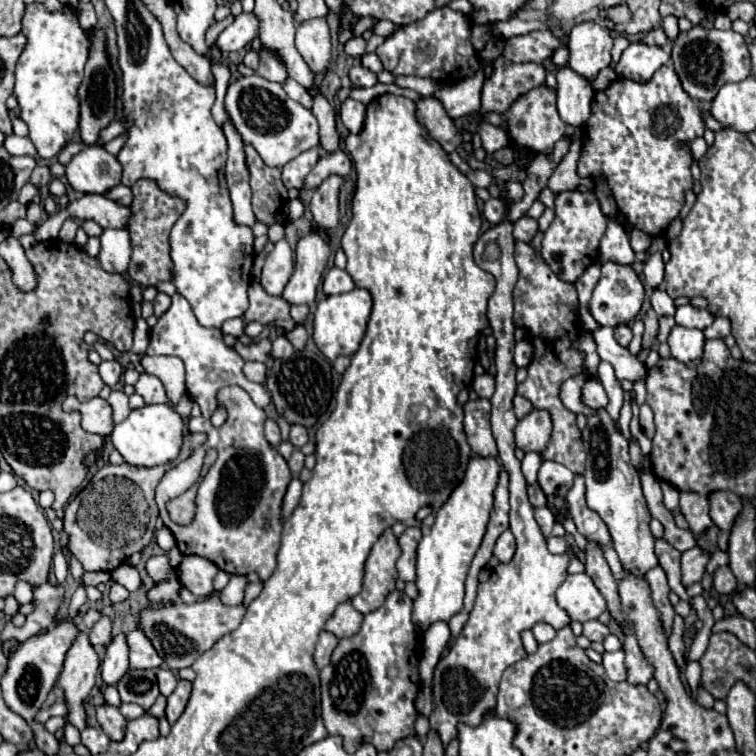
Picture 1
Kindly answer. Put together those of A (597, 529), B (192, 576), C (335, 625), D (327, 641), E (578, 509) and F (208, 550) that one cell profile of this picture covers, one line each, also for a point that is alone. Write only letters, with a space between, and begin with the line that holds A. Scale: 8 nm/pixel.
A E
B
C
D
F

